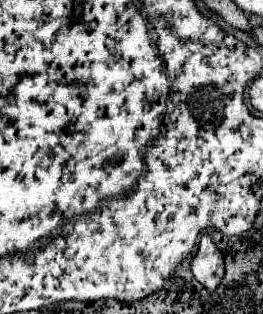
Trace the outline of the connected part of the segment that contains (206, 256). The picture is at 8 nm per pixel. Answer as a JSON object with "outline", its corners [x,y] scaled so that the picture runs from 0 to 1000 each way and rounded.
{"outline":[[[768,752],[753,803],[722,834],[738,885],[791,924],[821,924],[852,879],[852,815],[798,752]]]}

